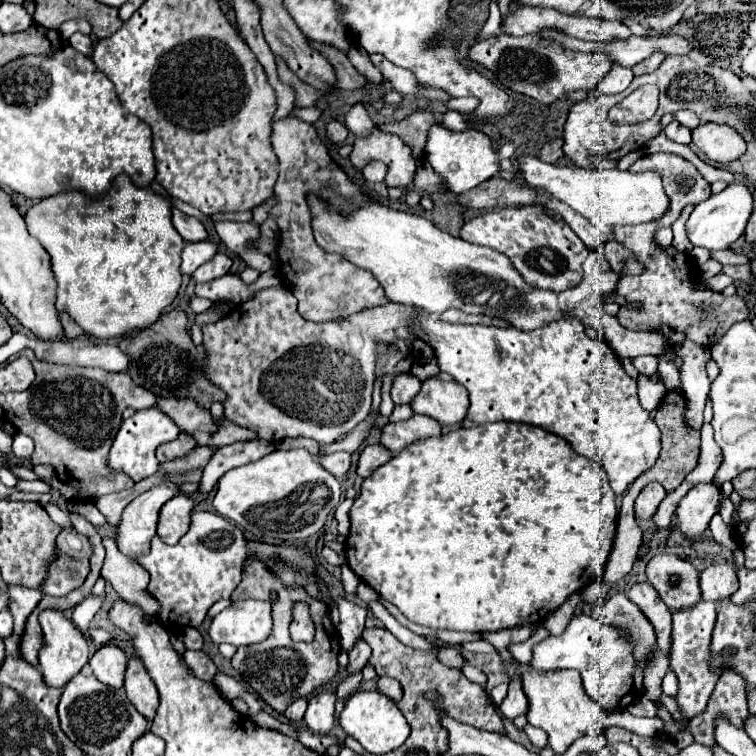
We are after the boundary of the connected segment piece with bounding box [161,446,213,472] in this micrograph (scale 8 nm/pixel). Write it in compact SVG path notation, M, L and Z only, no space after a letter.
M197 446L193 452L189 452L189 456L169 462L169 464L161 464L161 468L169 470L169 472L185 472L185 470L193 470L193 468L203 468L209 462L209 456L213 456L213 448Z

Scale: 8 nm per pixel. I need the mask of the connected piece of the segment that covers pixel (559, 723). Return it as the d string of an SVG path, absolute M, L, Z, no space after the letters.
M531 668L529 672L523 674L523 690L529 700L529 710L527 710L529 724L539 726L547 732L549 746L555 752L565 752L601 716L601 706L589 700L589 696L585 696L581 686L581 674L577 670L545 672Z

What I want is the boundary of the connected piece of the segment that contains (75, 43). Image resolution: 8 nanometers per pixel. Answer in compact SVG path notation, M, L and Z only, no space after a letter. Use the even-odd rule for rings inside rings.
M75 32L75 34L69 38L69 44L71 44L77 52L81 52L81 54L85 54L85 56L91 54L91 38L85 36L85 34L81 34L81 32Z

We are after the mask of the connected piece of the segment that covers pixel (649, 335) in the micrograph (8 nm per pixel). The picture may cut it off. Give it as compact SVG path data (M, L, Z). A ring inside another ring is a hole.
M606 314L605 319L603 322L605 339L619 356L627 356L627 358L635 358L643 354L659 356L669 348L659 332L629 332L619 323L617 317Z

